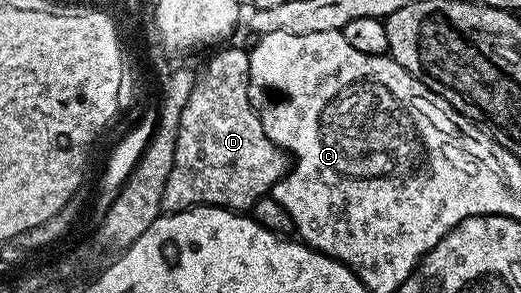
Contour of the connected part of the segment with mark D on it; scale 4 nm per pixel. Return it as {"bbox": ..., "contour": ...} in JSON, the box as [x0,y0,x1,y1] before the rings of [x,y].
{"bbox":[161,45,289,214],"contour":[[[228,45],[226,48],[219,48],[214,51],[215,54],[207,62],[207,67],[195,79],[195,87],[189,96],[189,100],[185,104],[185,108],[181,112],[181,124],[177,134],[177,152],[173,156],[173,172],[169,172],[169,180],[165,184],[165,192],[161,196],[161,204],[164,211],[169,214],[176,214],[182,210],[189,210],[192,206],[222,206],[225,210],[233,210],[236,212],[250,211],[252,206],[257,204],[257,200],[268,197],[271,190],[279,181],[288,174],[289,171],[289,155],[287,151],[282,150],[279,145],[269,140],[269,136],[265,136],[265,128],[259,119],[259,111],[253,108],[253,104],[249,100],[249,60],[250,53],[246,49],[242,50],[239,46]]]}

